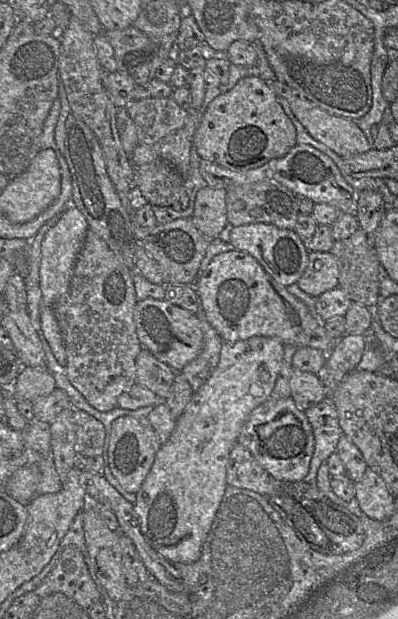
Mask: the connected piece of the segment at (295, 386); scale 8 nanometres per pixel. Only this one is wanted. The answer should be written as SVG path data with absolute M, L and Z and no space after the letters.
M292 368L289 385L290 396L303 411L326 398L326 389L317 374Z

